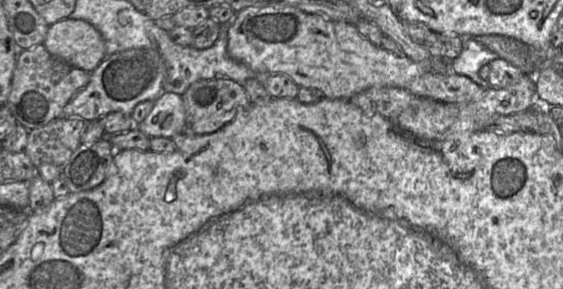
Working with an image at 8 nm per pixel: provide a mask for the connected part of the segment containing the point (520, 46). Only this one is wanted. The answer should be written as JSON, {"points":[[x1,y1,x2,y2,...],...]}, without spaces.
{"points":[[489,34,480,36,460,35,462,40,474,39,496,53,499,58,505,59,518,67,524,74,536,76,540,71,528,56,529,45,504,35]]}

